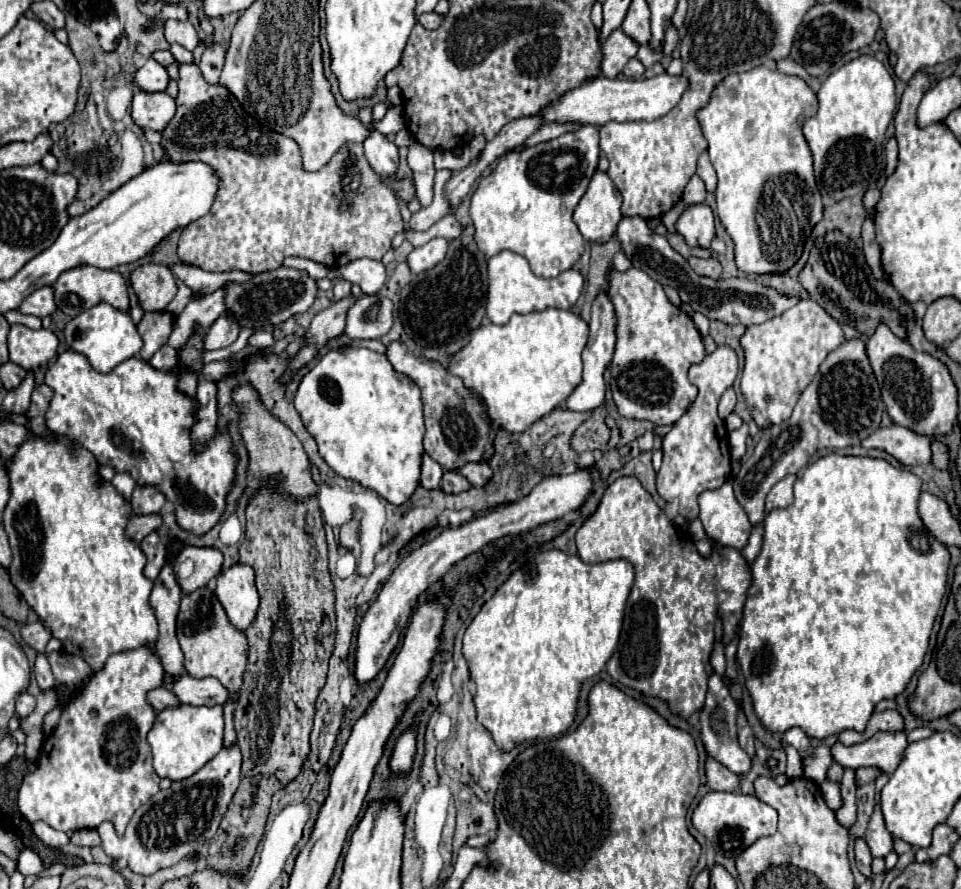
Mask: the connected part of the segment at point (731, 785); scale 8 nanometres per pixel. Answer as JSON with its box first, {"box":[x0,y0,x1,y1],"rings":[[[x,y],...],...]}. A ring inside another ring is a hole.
{"box":[705,756,739,792],"rings":[[[707,756],[707,760],[705,760],[705,774],[707,774],[707,784],[711,790],[733,792],[739,786],[739,776],[733,774],[731,770],[727,770],[721,762],[717,762],[711,756]]]}

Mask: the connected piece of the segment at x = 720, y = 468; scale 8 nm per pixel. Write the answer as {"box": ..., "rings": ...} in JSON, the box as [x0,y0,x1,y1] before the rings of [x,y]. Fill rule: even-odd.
{"box":[657,346,737,522],"rings":[[[717,346],[717,350],[707,354],[703,362],[693,364],[689,368],[689,380],[693,386],[697,386],[699,394],[681,420],[677,420],[663,438],[663,466],[657,474],[657,490],[665,502],[677,502],[679,514],[689,522],[699,518],[699,494],[711,488],[719,488],[731,476],[729,438],[725,422],[717,414],[717,402],[721,394],[733,384],[737,368],[737,356],[729,346]]]}

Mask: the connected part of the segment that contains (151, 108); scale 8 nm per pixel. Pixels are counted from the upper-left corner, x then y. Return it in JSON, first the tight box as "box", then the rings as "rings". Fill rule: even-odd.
{"box":[133,92,177,130],"rings":[[[137,92],[133,96],[133,120],[141,128],[153,128],[159,130],[169,124],[173,118],[173,112],[177,110],[175,100],[167,92]]]}

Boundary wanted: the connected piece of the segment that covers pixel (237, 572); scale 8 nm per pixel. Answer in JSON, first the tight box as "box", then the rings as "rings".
{"box":[215,562,259,630],"rings":[[[237,562],[231,568],[221,570],[217,574],[215,594],[223,604],[229,620],[235,624],[235,628],[247,630],[259,606],[253,568]]]}

